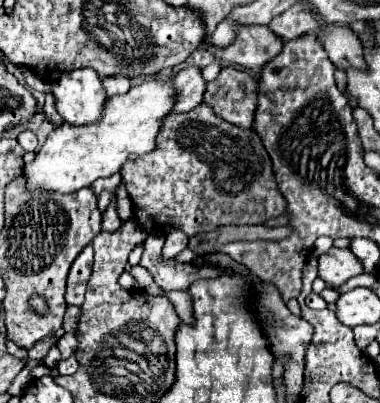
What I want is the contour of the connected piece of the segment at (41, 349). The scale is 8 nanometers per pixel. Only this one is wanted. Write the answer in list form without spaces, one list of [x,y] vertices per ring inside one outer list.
[[[48,336],[48,338],[44,338],[42,342],[38,342],[36,344],[36,348],[32,350],[28,350],[28,360],[42,360],[46,354],[48,354],[48,350],[50,350],[50,346],[56,342],[56,338],[54,336]]]

